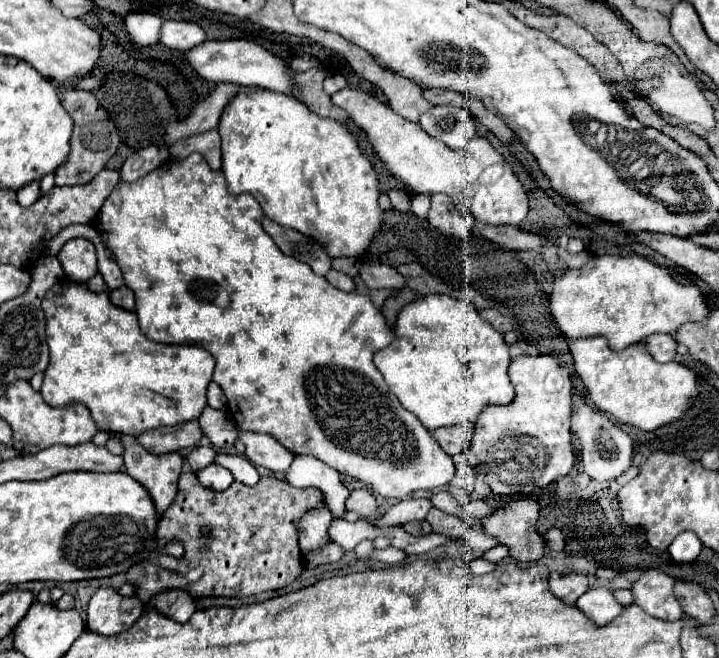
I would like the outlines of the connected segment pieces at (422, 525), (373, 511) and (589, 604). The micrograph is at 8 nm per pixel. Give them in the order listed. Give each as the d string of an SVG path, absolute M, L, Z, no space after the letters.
M415 522L415 524L405 524L403 526L405 528L405 532L409 532L409 534L413 536L421 536L421 534L429 534L431 532L431 526L429 526L429 522Z
M353 490L353 494L347 498L345 506L347 510L353 510L361 518L367 518L367 520L373 520L379 516L379 504L369 490Z
M595 586L589 588L585 594L579 596L577 604L575 604L585 616L589 616L589 620L595 626L607 626L613 618L617 618L621 614L621 606L617 604L617 600L613 598L613 592L609 588L603 586Z

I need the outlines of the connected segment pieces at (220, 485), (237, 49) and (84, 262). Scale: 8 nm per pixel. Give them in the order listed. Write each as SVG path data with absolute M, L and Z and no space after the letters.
M209 464L201 472L197 472L197 478L203 486L209 486L211 490L227 490L235 482L233 474L217 464Z
M205 40L201 42L201 46L195 46L193 50L183 52L183 58L207 82L233 82L241 86L259 86L265 90L285 92L285 94L297 92L297 86L293 82L293 76L289 74L287 62L251 40L223 40L223 42Z
M73 238L65 242L57 258L65 276L73 282L87 282L93 274L97 274L95 246L87 238Z

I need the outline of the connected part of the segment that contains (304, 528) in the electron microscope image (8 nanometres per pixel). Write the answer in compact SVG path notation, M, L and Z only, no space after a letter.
M317 506L317 510L311 510L301 518L297 534L299 534L299 548L303 552L317 550L329 542L327 528L331 524L331 512L327 506Z

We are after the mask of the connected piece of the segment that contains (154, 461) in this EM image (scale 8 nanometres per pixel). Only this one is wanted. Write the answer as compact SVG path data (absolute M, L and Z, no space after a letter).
M123 436L125 470L147 488L157 512L163 514L163 510L177 494L177 480L181 474L183 458L177 452L153 456L133 440L133 436Z

